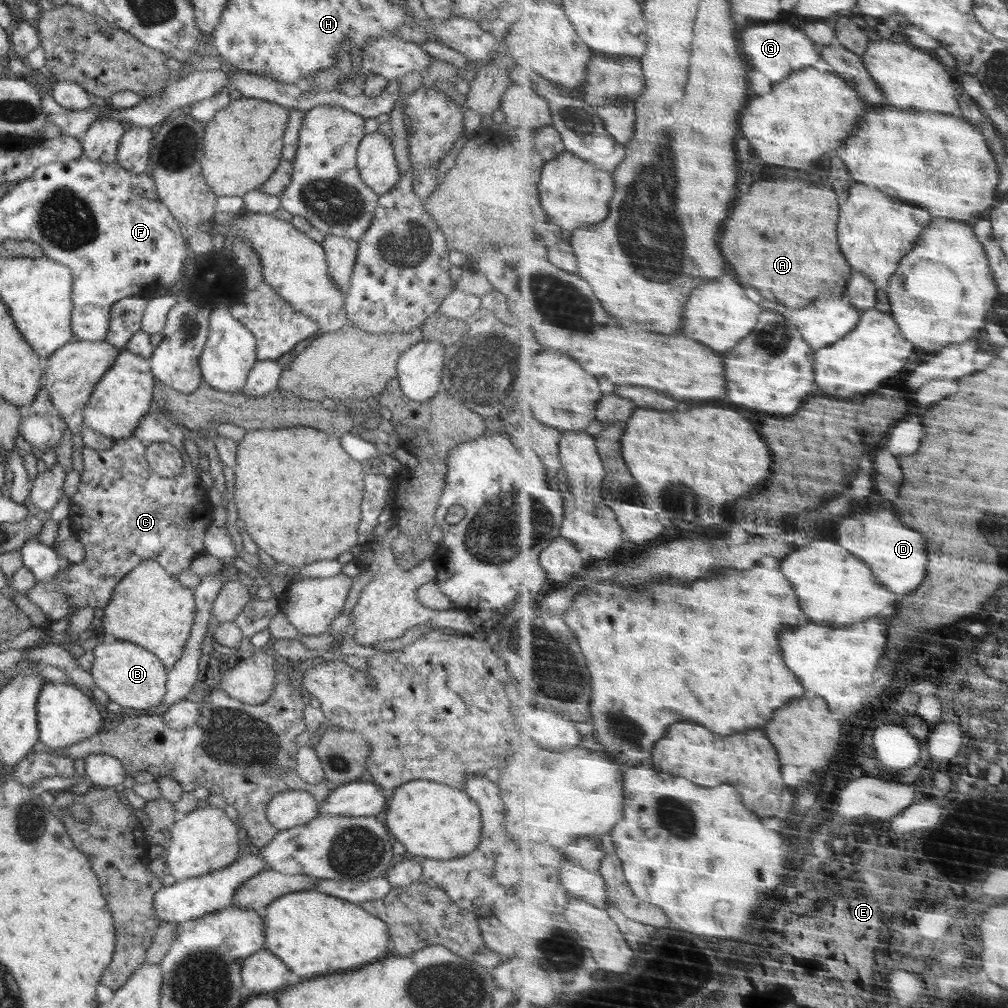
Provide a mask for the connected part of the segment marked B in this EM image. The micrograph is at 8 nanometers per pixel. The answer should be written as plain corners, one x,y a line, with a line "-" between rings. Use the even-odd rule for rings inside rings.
109,640
96,646
90,670
95,685
101,688
112,702
123,708
146,710
157,707
166,694
167,670
152,652
127,641

